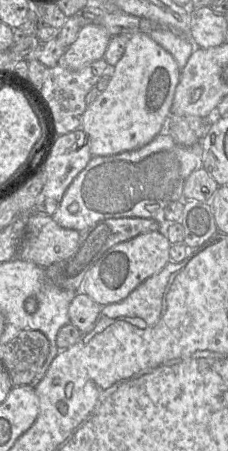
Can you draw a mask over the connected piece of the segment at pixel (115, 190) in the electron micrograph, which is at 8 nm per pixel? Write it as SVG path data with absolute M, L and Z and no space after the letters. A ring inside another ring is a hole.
M157 135L150 143L137 150L126 151L110 156L94 156L67 188L62 201L51 216L61 227L84 231L98 222L110 218L157 219L165 235L166 222L163 210L170 203L183 200L184 184L190 174L203 167L203 147L196 143L190 147L177 144L169 135Z

